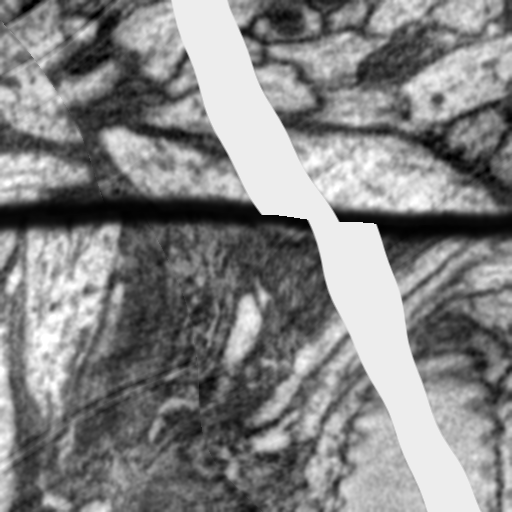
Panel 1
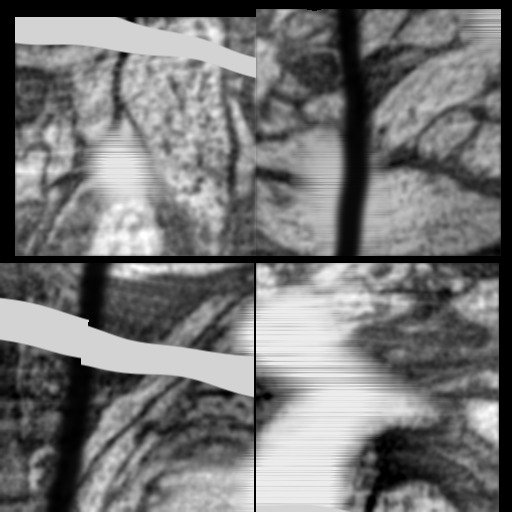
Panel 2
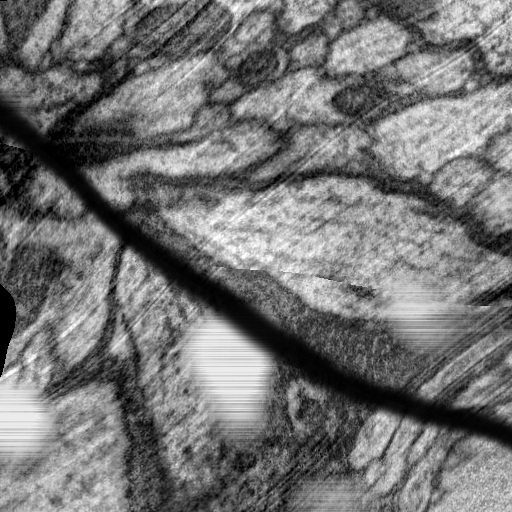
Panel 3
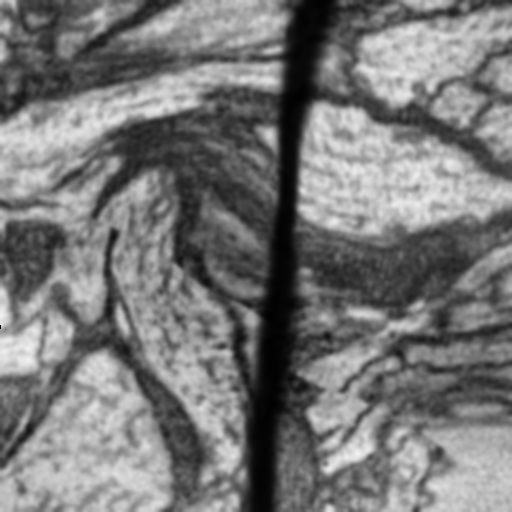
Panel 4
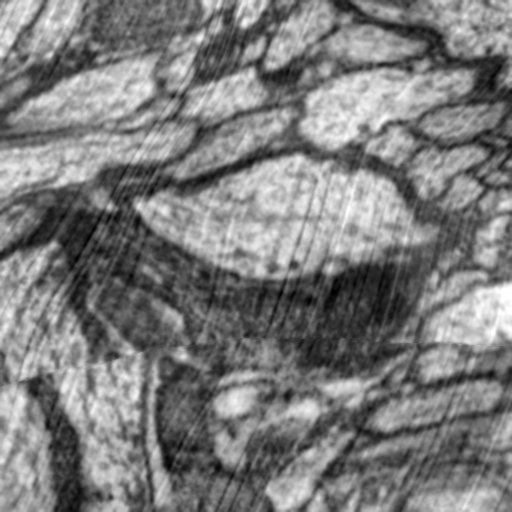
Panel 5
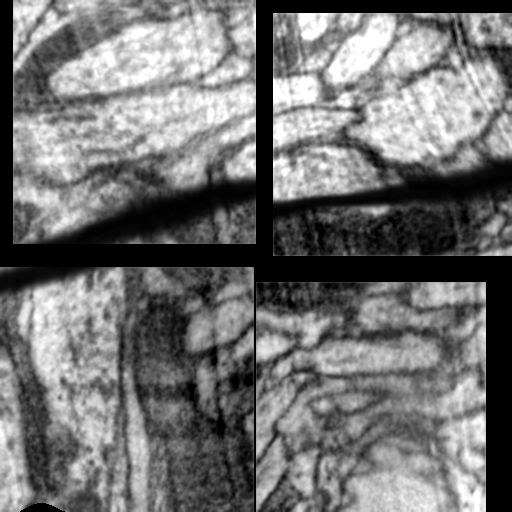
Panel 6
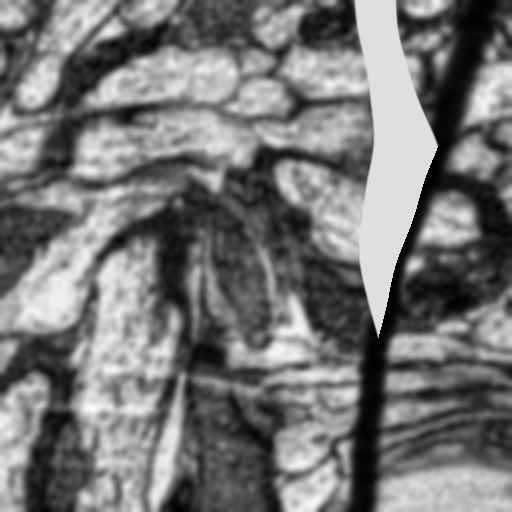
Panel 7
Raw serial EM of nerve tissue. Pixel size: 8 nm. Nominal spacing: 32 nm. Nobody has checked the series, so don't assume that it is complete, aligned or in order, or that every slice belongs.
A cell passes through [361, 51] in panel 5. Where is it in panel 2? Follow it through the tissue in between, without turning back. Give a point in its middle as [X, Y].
[434, 28]

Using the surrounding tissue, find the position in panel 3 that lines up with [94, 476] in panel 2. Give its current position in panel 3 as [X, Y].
[406, 426]

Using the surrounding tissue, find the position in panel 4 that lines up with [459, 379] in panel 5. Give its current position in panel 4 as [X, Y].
[479, 333]

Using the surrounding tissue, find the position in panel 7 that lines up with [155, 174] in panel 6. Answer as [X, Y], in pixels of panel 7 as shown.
[191, 170]

